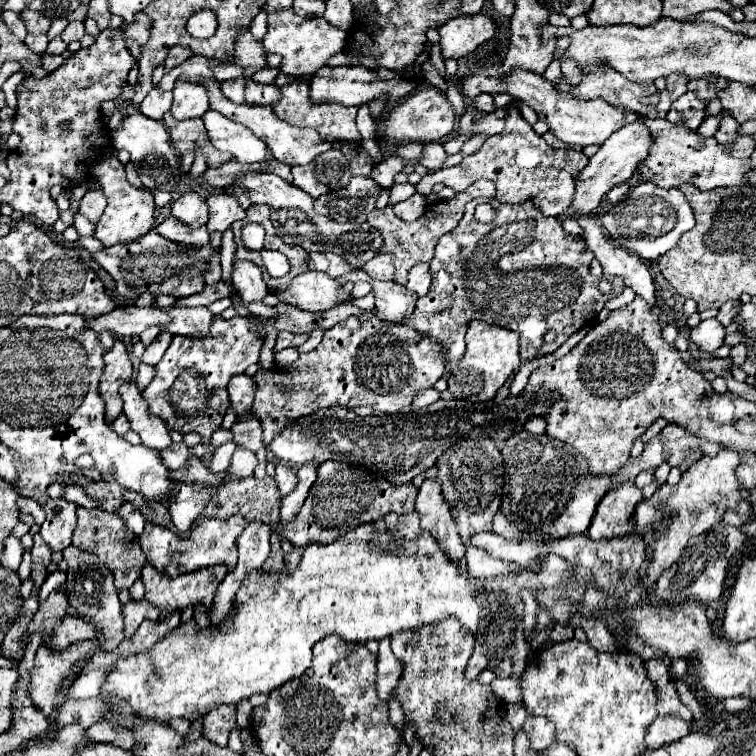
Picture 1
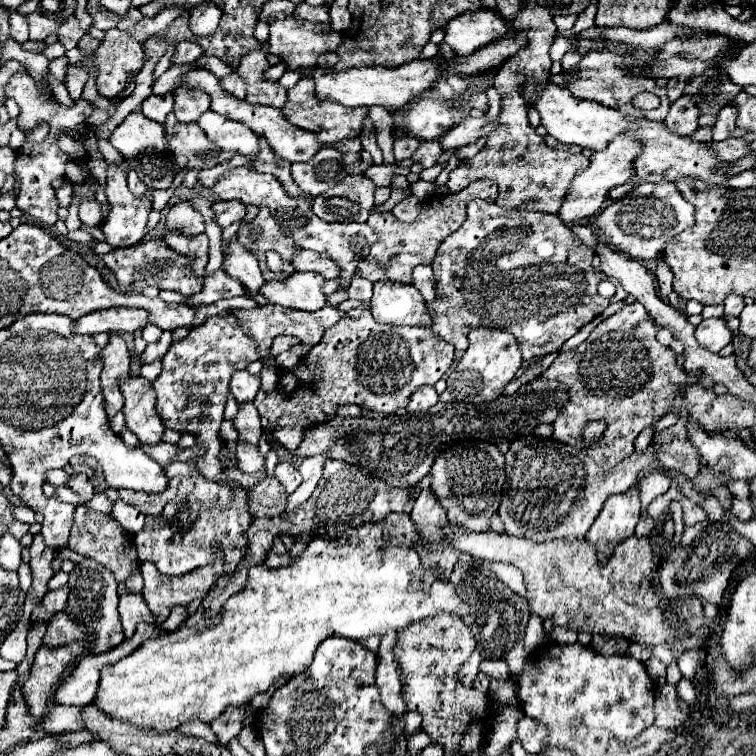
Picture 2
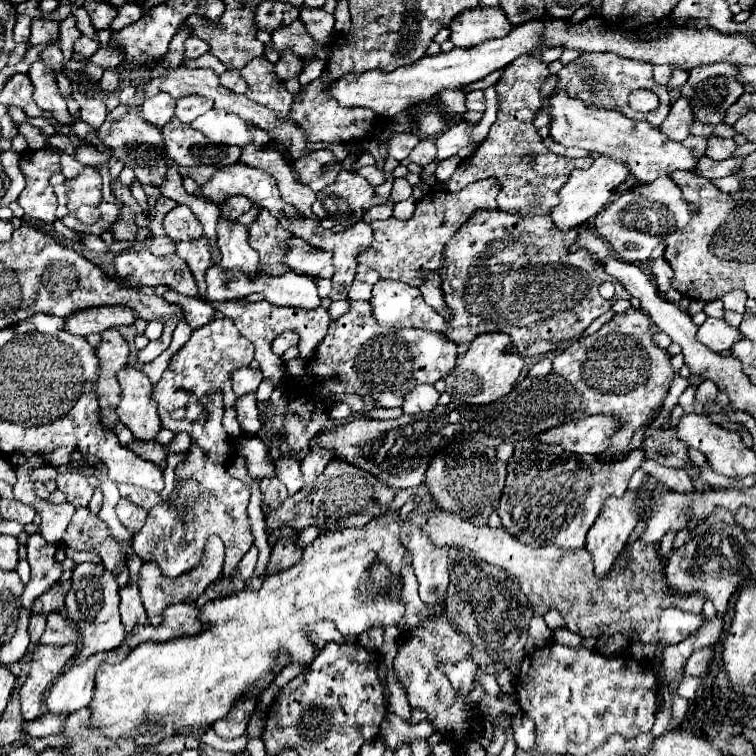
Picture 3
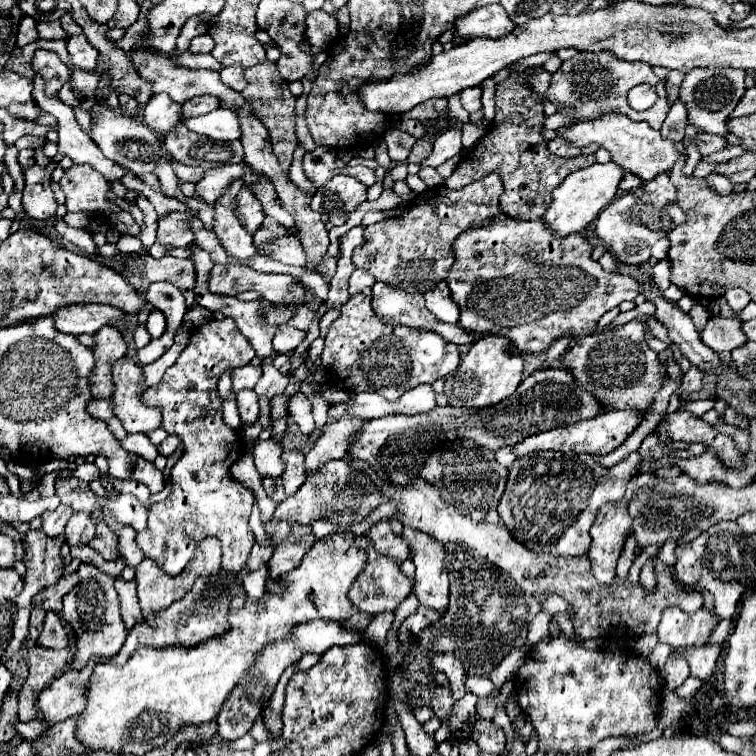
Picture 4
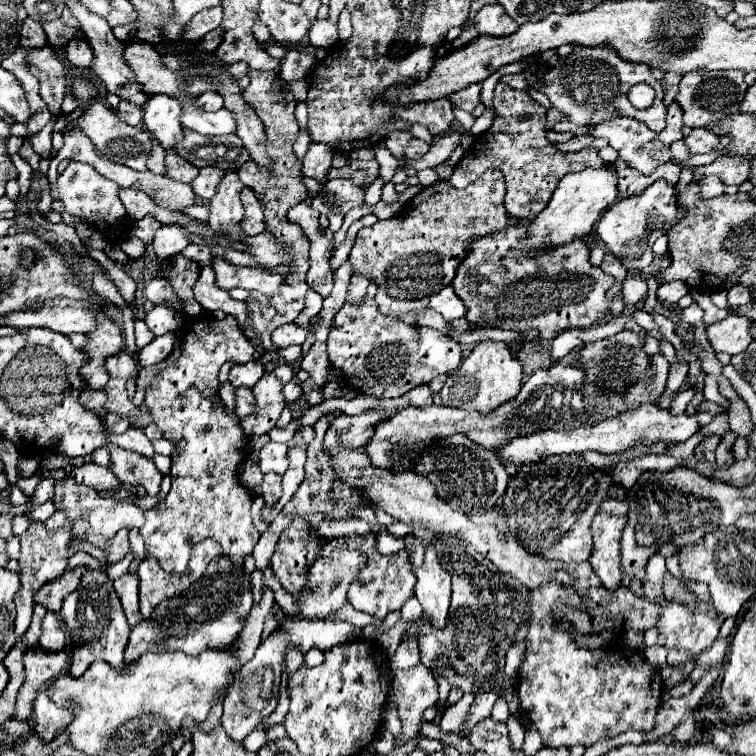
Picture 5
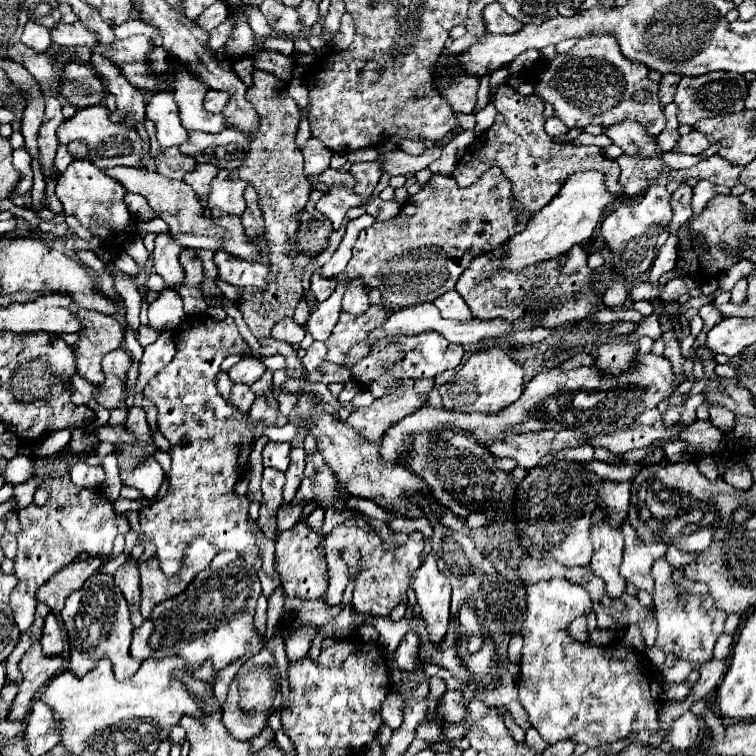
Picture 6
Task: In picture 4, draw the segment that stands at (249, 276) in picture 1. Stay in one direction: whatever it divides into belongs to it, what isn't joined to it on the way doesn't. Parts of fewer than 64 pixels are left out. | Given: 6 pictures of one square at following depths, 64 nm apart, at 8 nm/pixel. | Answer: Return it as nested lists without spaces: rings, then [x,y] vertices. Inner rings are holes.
[[[232,184],[232,188],[214,204],[214,232],[228,258],[244,264],[256,256],[256,248],[252,246],[252,234],[246,232],[246,228],[234,216],[234,198],[238,192],[240,184]]]

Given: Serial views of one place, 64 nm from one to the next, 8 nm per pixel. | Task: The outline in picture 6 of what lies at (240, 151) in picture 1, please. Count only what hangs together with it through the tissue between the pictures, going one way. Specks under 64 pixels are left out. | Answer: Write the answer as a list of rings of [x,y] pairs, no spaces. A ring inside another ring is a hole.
[[[180,68],[174,76],[176,76],[174,100],[178,104],[180,120],[186,130],[216,134],[216,132],[230,128],[224,114],[212,114],[212,112],[204,110],[202,96],[208,90],[208,86],[204,82],[200,82],[196,76],[186,72],[184,68]]]

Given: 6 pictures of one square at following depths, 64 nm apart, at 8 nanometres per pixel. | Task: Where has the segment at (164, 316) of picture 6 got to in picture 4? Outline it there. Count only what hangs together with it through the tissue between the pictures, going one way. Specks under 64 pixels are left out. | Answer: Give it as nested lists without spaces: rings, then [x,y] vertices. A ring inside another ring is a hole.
[[[152,312],[148,316],[148,322],[146,322],[146,330],[150,332],[152,338],[160,338],[164,334],[164,328],[166,328],[166,318],[162,312]]]

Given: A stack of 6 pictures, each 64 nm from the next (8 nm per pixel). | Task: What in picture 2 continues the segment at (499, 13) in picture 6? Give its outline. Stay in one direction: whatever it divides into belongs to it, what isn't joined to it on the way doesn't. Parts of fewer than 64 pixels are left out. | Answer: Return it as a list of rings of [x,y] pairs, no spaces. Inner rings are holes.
[[[482,8],[480,12],[466,12],[450,20],[444,28],[444,42],[452,48],[454,56],[470,56],[470,52],[498,40],[506,30],[500,14]]]

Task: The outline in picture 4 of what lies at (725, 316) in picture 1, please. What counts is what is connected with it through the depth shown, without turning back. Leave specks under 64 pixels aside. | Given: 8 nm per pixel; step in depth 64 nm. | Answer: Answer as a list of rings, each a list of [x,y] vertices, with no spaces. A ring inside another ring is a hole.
[[[734,288],[734,290],[728,290],[726,294],[724,294],[724,298],[726,298],[726,302],[728,302],[728,306],[734,310],[734,312],[740,312],[748,302],[750,302],[750,296],[748,296],[748,292],[744,292],[742,288]]]

